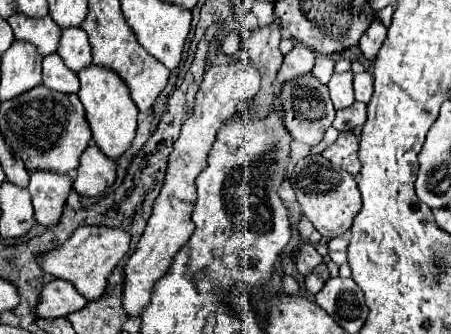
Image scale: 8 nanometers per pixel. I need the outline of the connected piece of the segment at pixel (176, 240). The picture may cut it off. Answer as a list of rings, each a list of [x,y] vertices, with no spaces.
[[[232,62],[232,64],[220,64],[212,66],[204,74],[204,82],[200,86],[200,92],[196,94],[196,104],[192,116],[184,122],[180,138],[174,142],[174,150],[168,158],[168,170],[164,178],[164,186],[154,200],[152,216],[148,218],[146,230],[130,256],[124,274],[124,300],[122,306],[128,316],[138,316],[142,314],[144,306],[150,300],[152,286],[154,282],[168,270],[174,254],[188,242],[190,234],[194,232],[194,224],[190,220],[194,202],[196,202],[196,184],[194,180],[206,166],[208,152],[214,144],[216,132],[222,128],[222,124],[234,114],[236,106],[240,102],[248,102],[258,94],[262,86],[262,72],[252,64],[252,62]]]

